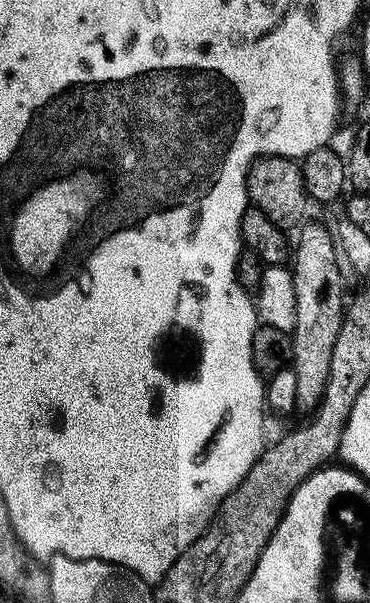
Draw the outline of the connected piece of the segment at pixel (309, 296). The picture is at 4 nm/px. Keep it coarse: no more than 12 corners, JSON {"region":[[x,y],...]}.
{"region":[[322,220],[298,226],[289,365],[295,409],[329,379],[345,286]]}

